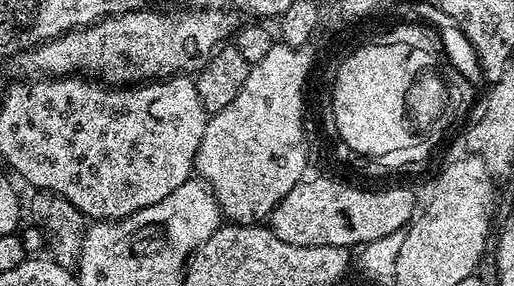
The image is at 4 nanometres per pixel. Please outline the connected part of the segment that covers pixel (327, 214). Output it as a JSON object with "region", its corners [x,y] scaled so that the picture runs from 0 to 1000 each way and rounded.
{"region":[[[632,615],[601,626],[588,626],[531,724],[529,804],[551,846],[566,846],[566,860],[660,860],[687,874],[768,818],[805,766],[804,685],[788,657],[724,671]]]}

